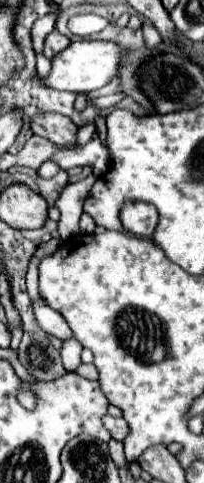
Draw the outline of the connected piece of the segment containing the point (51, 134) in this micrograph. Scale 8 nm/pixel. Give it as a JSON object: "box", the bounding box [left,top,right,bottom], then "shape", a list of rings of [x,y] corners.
{"box":[33,114,79,148],"shape":[[[39,114],[33,124],[33,132],[49,142],[53,142],[59,148],[75,148],[77,146],[77,130],[79,126],[73,124],[67,116],[63,114]]]}

